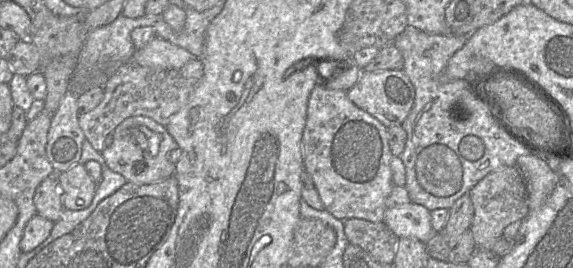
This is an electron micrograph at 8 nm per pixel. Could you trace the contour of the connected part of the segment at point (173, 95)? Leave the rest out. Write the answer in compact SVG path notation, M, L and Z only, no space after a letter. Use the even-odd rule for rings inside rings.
M197 58L176 69L155 69L130 60L110 77L98 106L87 113L79 114L80 128L93 148L101 153L114 129L128 117L147 116L166 127L170 118L187 103L202 75L203 64Z

